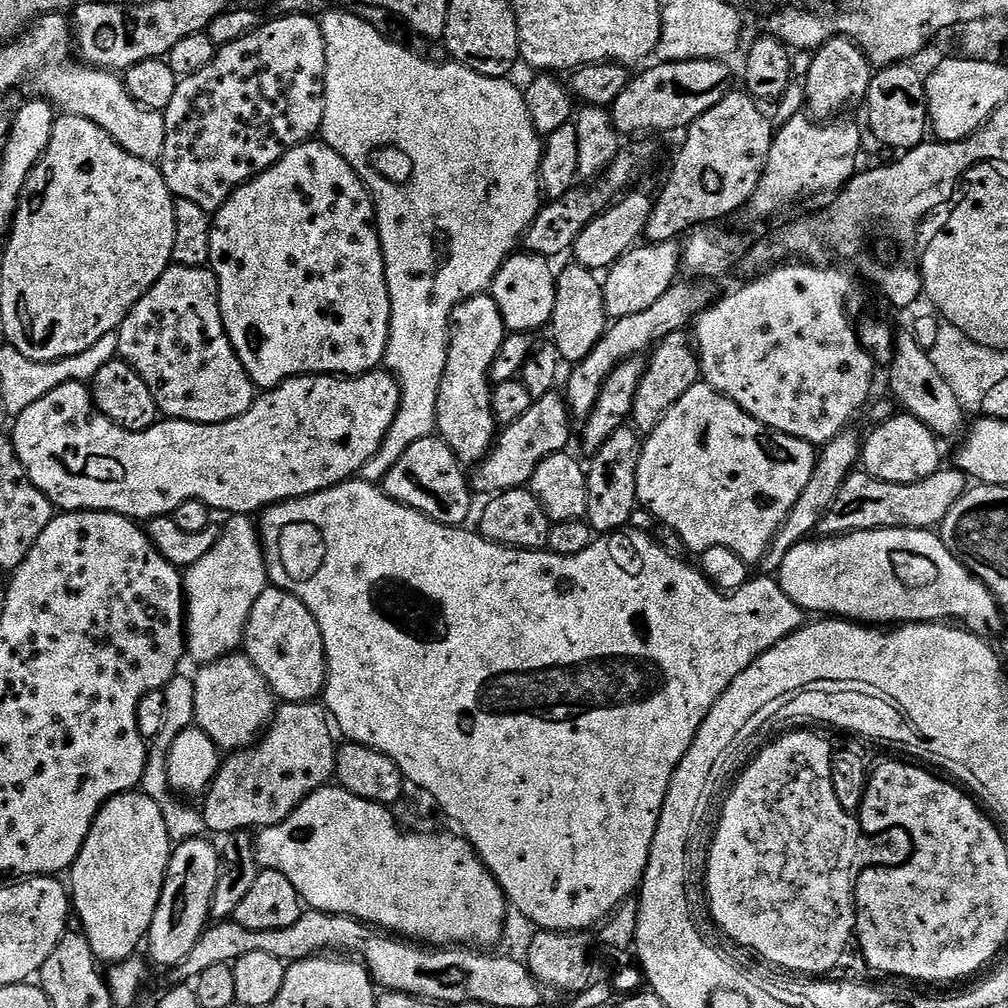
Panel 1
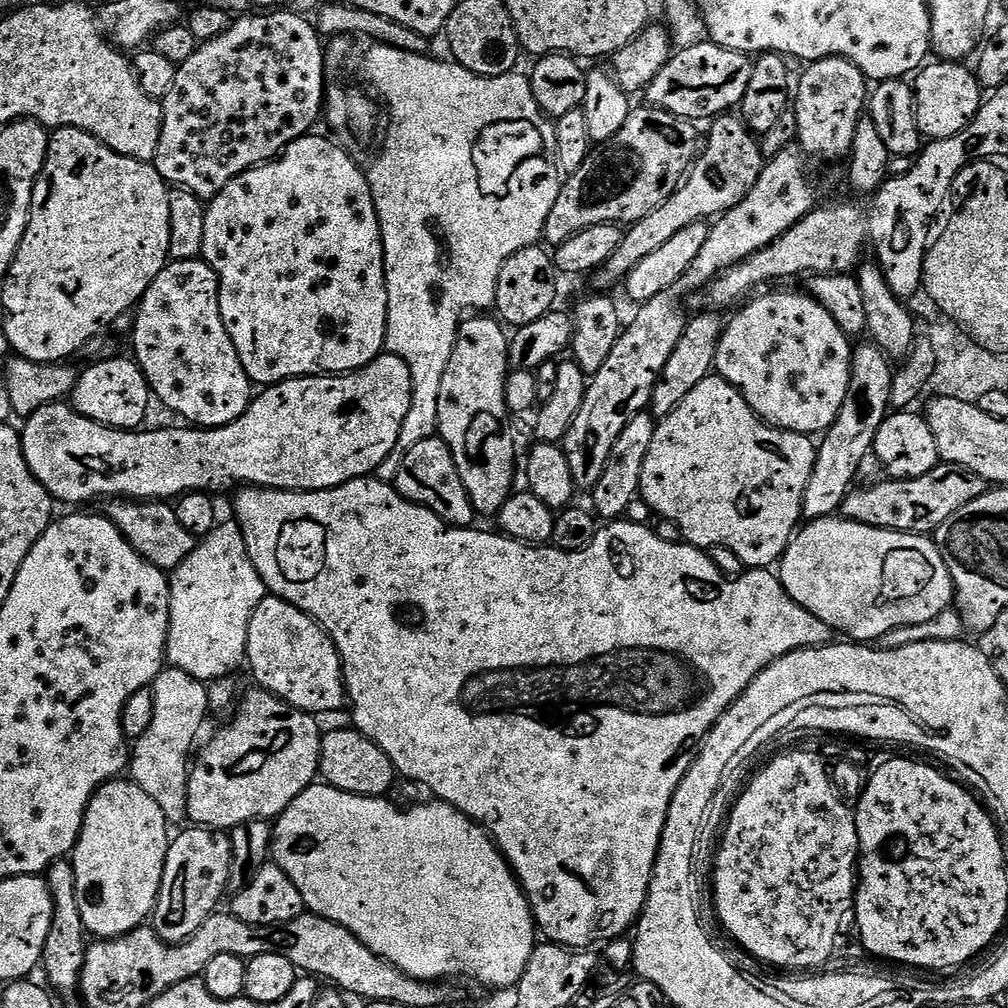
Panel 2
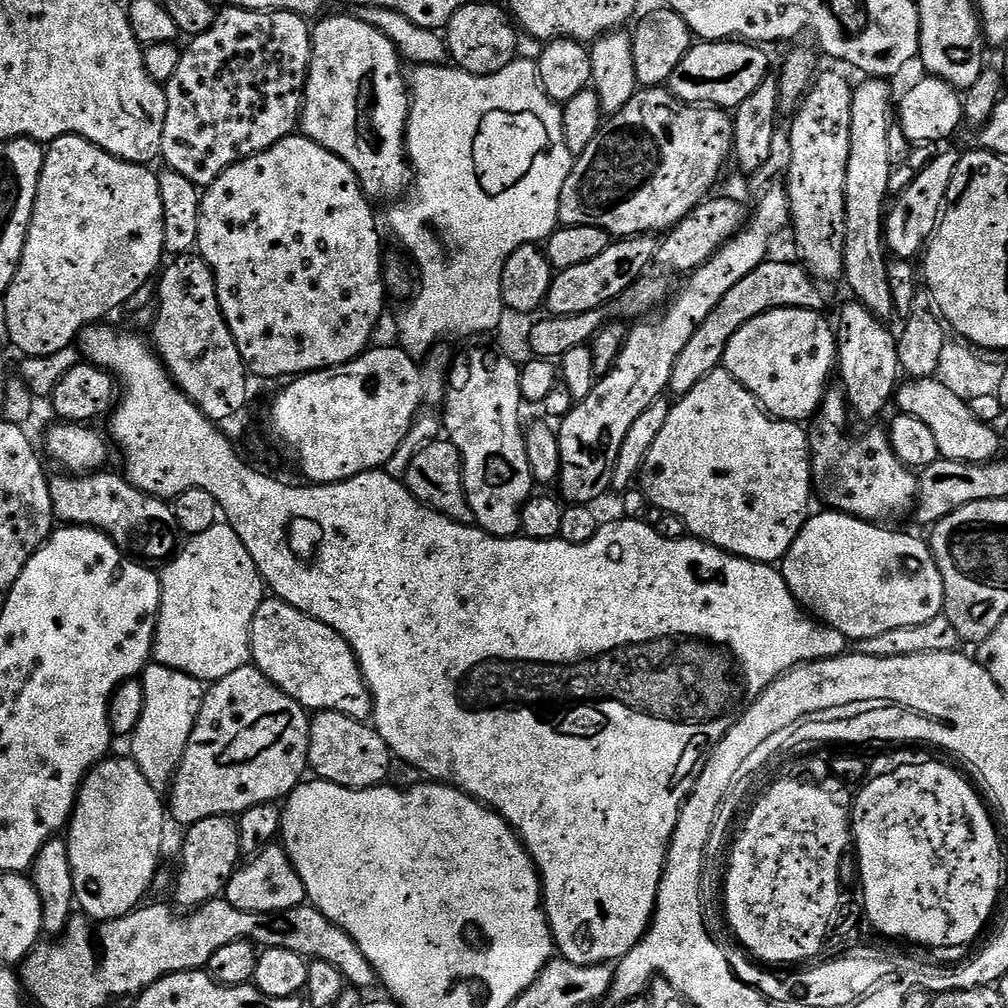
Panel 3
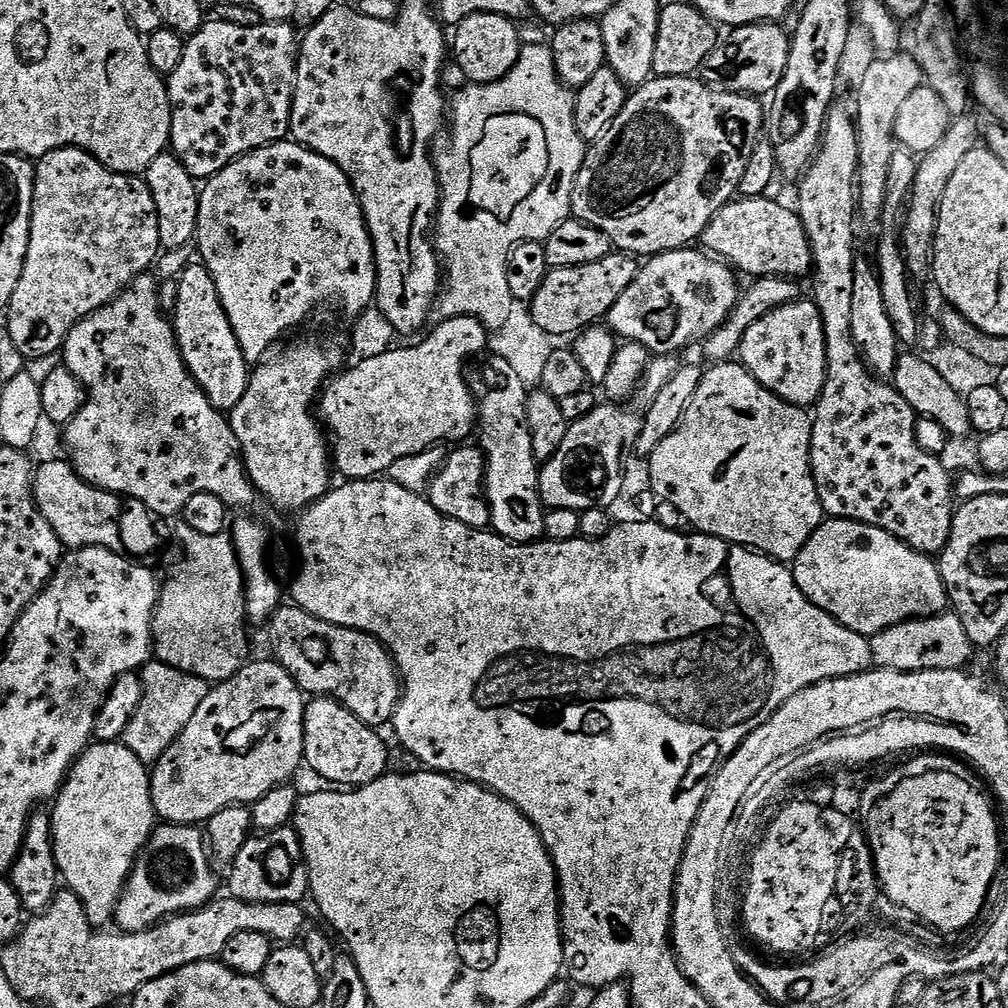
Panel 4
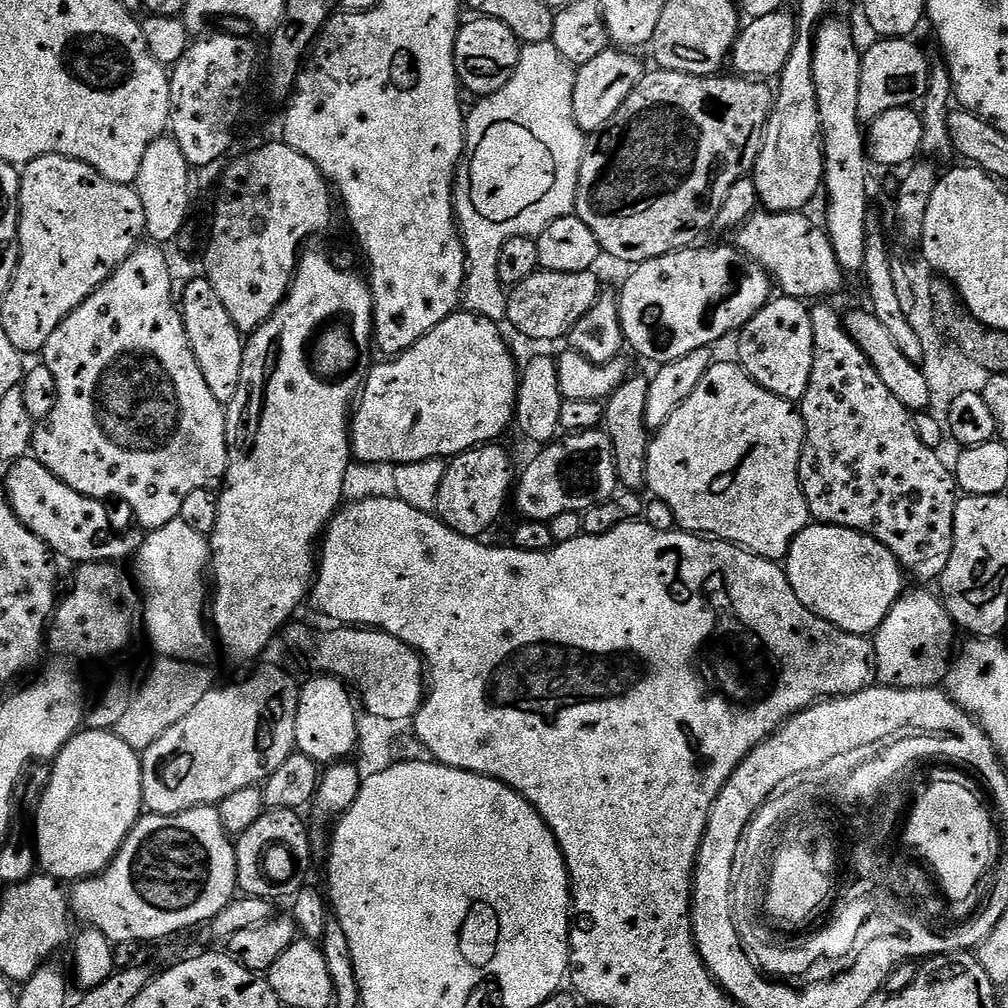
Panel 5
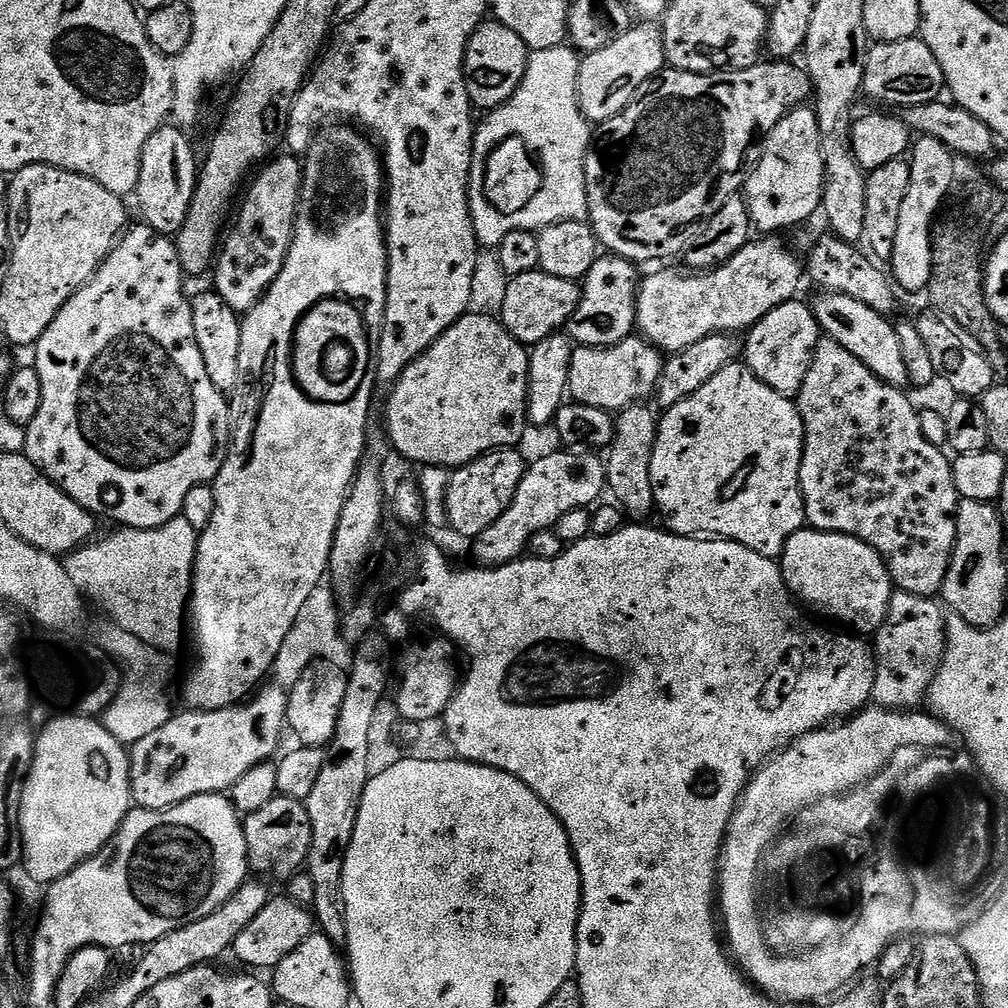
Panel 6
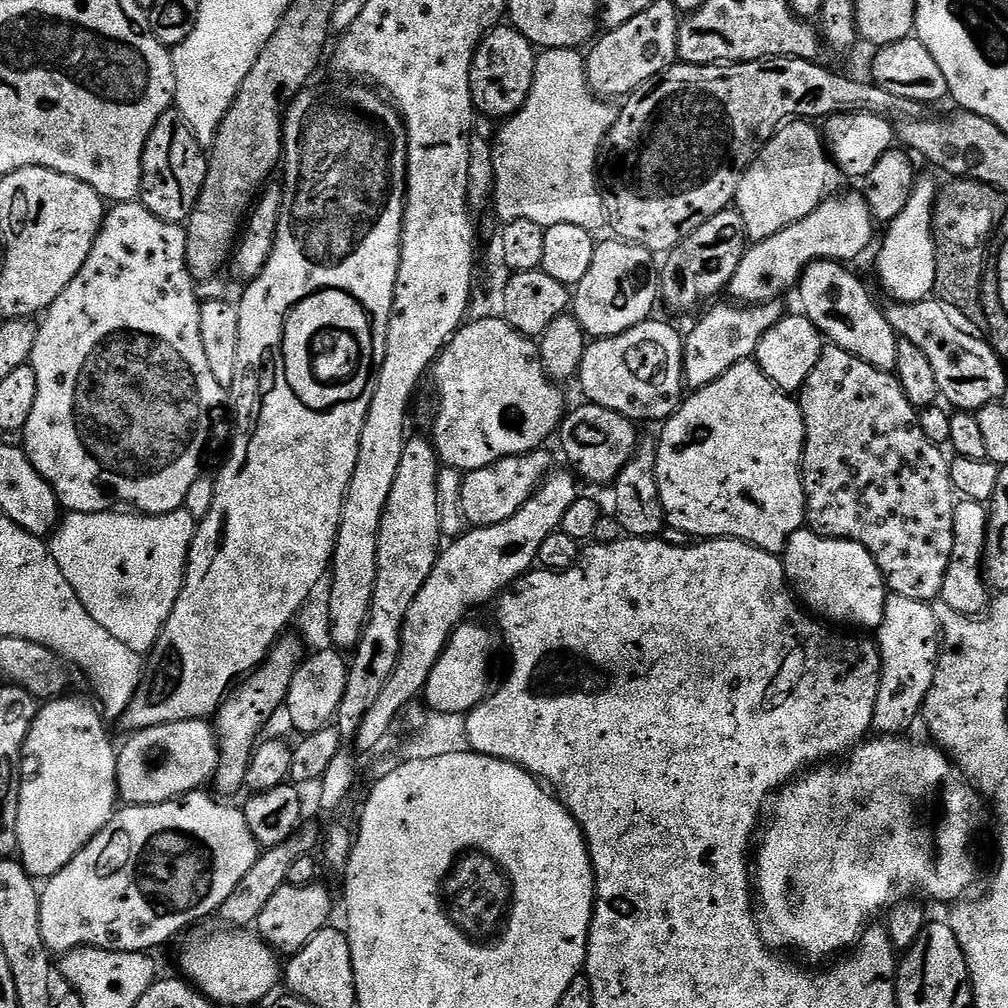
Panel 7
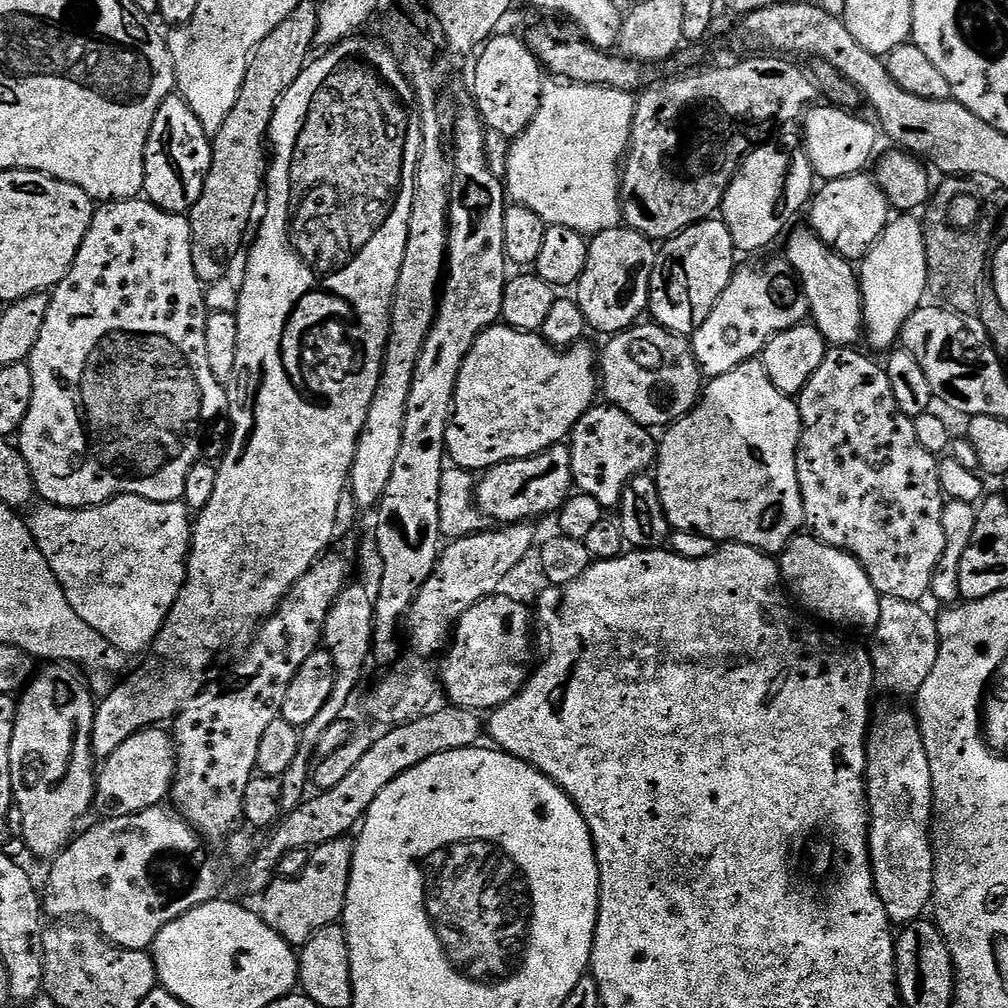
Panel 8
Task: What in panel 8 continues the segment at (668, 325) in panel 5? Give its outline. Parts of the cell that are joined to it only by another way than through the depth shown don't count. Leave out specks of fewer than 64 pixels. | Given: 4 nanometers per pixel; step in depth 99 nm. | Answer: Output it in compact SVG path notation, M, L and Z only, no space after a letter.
M861 174L821 183L810 201L807 216L809 220L807 223L812 231L818 234L818 238L822 238L822 242L826 242L828 248L849 262L859 262L863 260L869 248L876 243L877 238L883 234L884 227L887 226L890 219L890 205L875 177L872 174Z

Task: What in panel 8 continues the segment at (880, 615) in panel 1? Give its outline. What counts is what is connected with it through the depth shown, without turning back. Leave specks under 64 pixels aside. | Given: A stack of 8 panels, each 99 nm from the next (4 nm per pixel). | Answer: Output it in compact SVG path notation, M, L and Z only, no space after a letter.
M797 534L787 548L779 553L778 563L783 583L798 604L800 599L801 609L809 608L813 617L821 616L825 625L837 629L875 629L880 617L881 595L874 590L866 570L862 570L860 563L849 552L824 544L811 534Z

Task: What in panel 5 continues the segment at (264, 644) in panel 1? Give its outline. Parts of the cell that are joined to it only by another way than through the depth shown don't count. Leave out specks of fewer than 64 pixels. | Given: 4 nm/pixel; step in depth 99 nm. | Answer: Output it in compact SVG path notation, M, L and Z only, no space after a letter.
M293 623L287 629L289 646L297 648L302 655L308 656L309 662L316 667L317 673L331 674L336 679L351 685L358 693L359 703L365 713L377 715L384 722L390 722L390 720L411 721L415 717L426 695L426 665L424 657L419 652L415 652L409 644L367 626L332 626L329 632L315 632L314 629L307 628L304 624L295 624Z

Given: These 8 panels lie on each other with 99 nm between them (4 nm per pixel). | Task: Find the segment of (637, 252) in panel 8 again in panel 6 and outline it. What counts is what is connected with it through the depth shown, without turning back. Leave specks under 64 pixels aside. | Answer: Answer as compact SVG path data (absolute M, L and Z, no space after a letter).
M611 254L601 255L590 266L580 289L578 310L568 319L566 332L577 345L585 348L609 348L633 335L636 328L636 294L641 277L631 260Z

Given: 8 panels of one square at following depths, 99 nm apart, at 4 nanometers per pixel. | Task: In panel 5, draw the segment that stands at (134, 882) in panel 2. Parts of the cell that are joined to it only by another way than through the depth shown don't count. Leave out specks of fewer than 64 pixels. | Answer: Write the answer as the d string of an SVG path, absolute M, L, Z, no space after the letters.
M81 730L65 742L55 760L51 761L50 768L52 773L48 776L48 785L36 808L36 859L47 875L61 881L87 880L89 876L103 872L112 863L122 842L142 815L144 799L140 756L137 749L126 746L126 742L122 742L115 731Z

